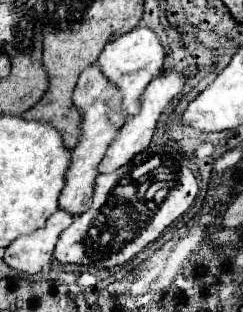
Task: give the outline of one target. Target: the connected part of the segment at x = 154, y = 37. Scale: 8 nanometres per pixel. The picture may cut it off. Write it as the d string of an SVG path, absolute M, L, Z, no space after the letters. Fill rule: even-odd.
M136 26L134 30L122 34L120 38L112 40L104 48L104 52L100 54L96 64L114 84L118 84L118 88L122 90L122 96L124 96L122 110L112 116L112 122L116 122L116 126L122 126L126 116L134 116L140 112L140 96L142 96L144 88L148 86L148 82L164 70L164 60L166 60L164 44L162 44L160 36L148 26Z

